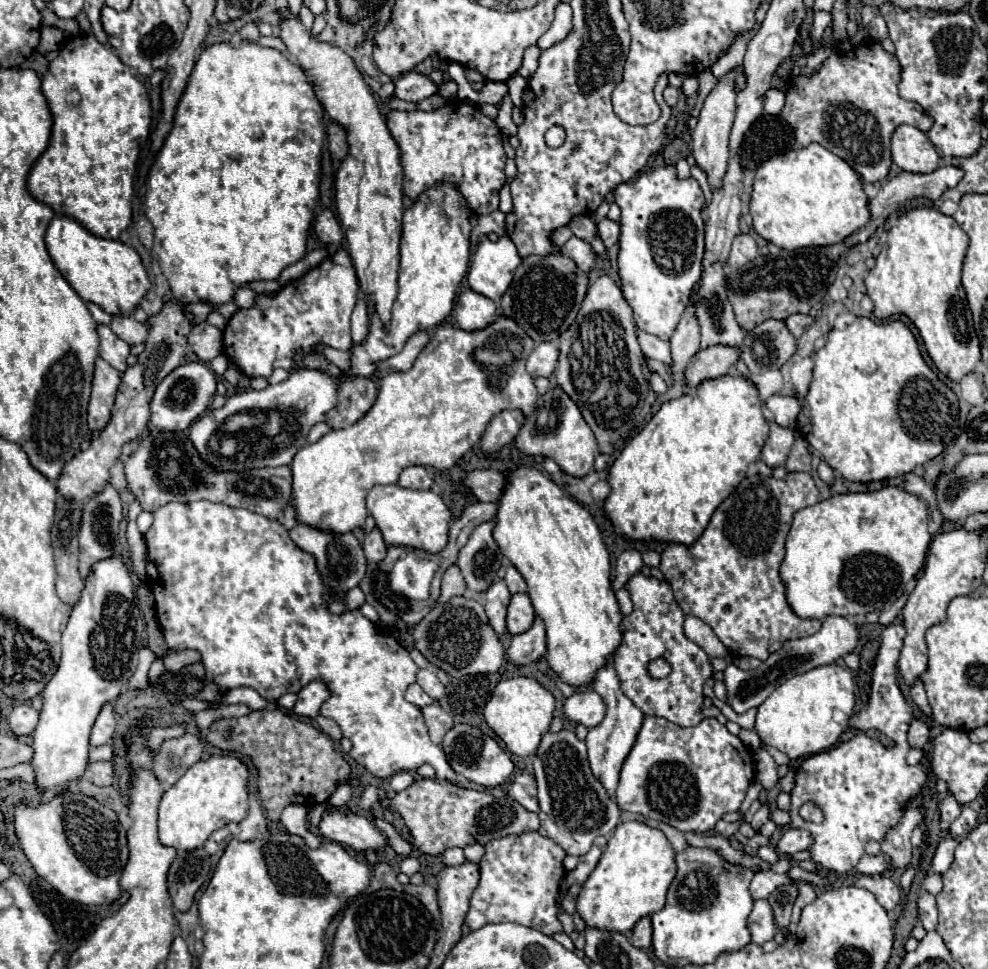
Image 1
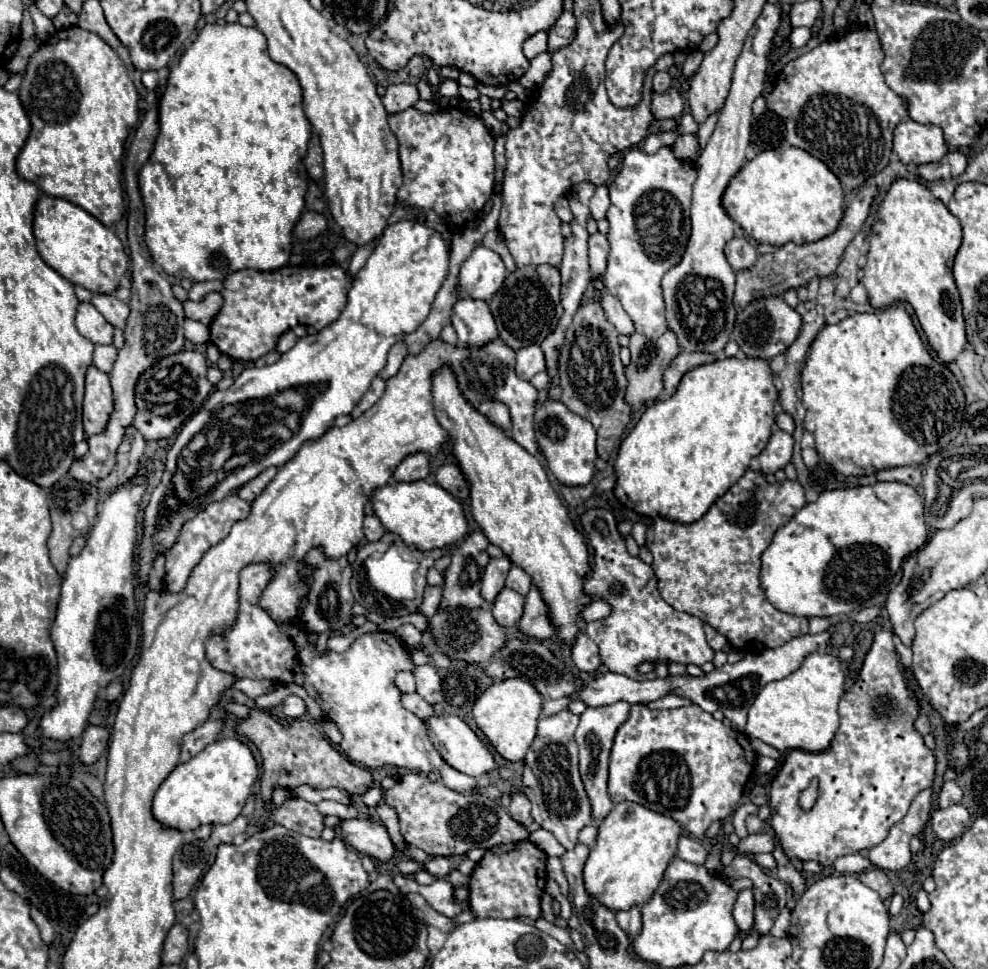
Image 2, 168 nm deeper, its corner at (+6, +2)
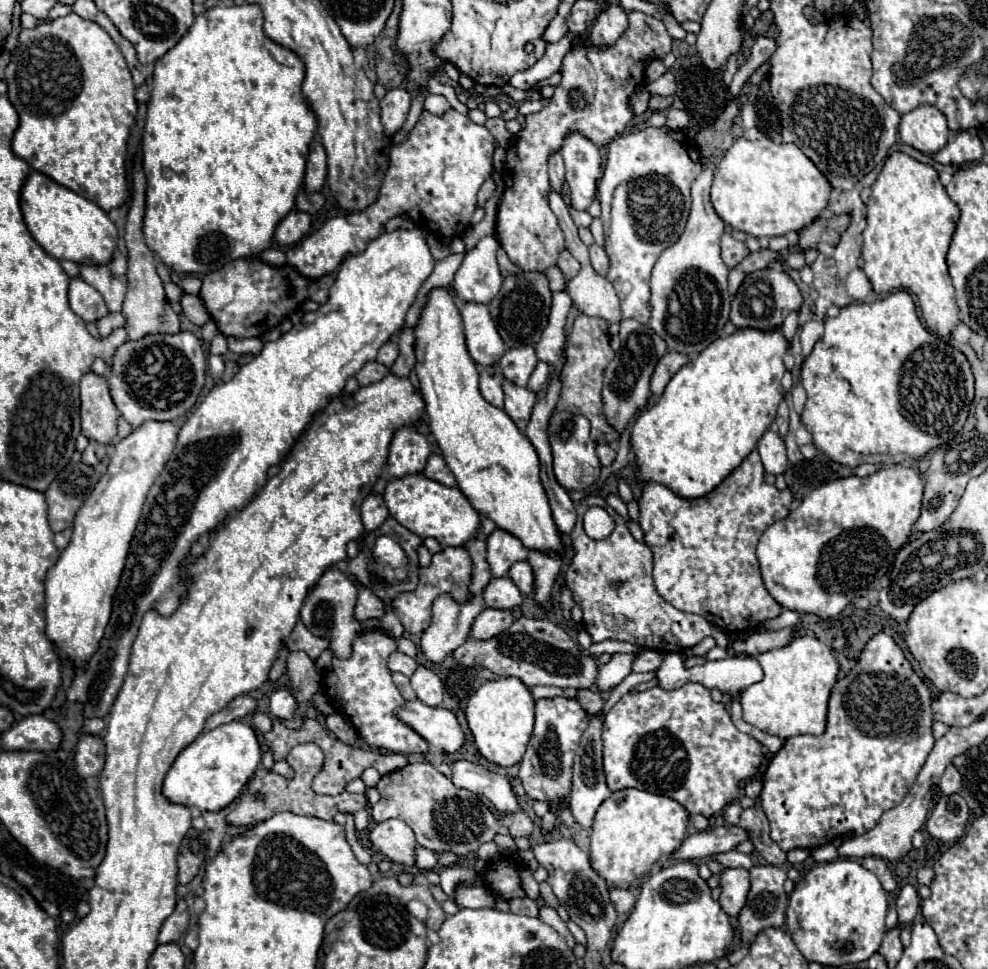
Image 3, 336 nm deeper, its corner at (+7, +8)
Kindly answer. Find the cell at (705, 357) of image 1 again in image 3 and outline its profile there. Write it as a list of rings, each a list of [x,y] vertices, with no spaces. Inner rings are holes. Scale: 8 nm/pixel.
[[[666,352],[660,360],[658,360],[658,366],[652,374],[652,382],[650,382],[650,390],[654,396],[660,396],[666,388],[666,384],[670,382],[670,378],[688,362],[688,356],[686,354],[680,354],[680,352]]]

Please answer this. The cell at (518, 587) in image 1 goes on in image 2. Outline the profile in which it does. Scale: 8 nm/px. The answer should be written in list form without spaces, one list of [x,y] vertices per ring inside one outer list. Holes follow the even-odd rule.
[[[513,566],[513,568],[509,570],[509,574],[507,574],[505,586],[511,588],[511,590],[515,590],[515,592],[519,592],[521,596],[527,596],[529,586],[531,586],[531,576],[529,576],[523,568]]]

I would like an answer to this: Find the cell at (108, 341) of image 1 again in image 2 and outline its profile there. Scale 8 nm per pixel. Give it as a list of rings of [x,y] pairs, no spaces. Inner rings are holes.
[[[81,302],[75,316],[77,330],[95,344],[111,344],[113,326],[97,312],[91,302]]]

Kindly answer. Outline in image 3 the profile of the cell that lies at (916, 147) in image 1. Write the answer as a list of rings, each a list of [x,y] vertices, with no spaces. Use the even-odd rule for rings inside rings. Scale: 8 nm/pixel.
[[[918,106],[902,116],[900,140],[924,154],[936,154],[948,142],[946,118],[938,108]]]

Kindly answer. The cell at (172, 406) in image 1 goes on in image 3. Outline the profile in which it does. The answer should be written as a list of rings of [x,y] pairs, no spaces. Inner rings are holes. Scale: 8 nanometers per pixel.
[[[178,332],[178,334],[152,334],[150,338],[142,338],[142,342],[124,342],[116,350],[108,384],[120,414],[134,428],[138,428],[146,420],[172,422],[186,416],[202,394],[204,378],[206,378],[206,354],[202,350],[202,342],[192,332]]]

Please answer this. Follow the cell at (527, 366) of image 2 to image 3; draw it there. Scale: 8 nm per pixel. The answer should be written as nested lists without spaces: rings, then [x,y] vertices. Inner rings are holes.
[[[532,346],[510,348],[500,360],[500,368],[502,368],[504,376],[518,386],[526,386],[536,364],[538,364],[538,358],[536,358],[536,352]]]

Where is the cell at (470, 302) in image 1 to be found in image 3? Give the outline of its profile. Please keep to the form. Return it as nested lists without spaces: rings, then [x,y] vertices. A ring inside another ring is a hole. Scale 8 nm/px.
[[[464,302],[460,306],[460,314],[466,334],[466,346],[476,364],[492,366],[494,362],[500,362],[506,348],[490,318],[488,306],[478,302]]]

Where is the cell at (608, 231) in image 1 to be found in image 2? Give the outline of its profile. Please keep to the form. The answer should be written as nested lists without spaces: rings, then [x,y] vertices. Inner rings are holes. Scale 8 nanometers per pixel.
[[[603,234],[589,236],[589,266],[597,276],[605,274],[607,268],[607,254],[609,254],[609,242]]]

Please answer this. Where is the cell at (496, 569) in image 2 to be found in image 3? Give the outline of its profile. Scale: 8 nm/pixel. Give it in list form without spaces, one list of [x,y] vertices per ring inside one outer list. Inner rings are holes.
[[[498,528],[488,536],[486,546],[488,546],[486,560],[490,564],[492,578],[506,576],[508,568],[514,562],[528,558],[528,550],[522,546],[522,542],[518,538],[514,538],[512,534],[498,530]]]

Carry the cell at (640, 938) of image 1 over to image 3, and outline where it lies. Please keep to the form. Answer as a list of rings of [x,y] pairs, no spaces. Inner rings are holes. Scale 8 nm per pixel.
[[[610,888],[610,900],[612,900],[612,906],[616,908],[618,914],[630,914],[630,910],[634,908],[634,902],[636,902],[636,896],[632,890],[618,890],[618,888]]]

